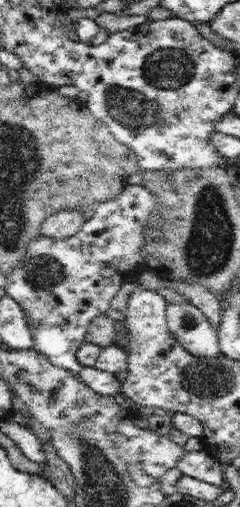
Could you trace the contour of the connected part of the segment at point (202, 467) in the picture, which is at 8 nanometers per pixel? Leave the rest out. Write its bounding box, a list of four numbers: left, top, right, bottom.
[176,451,224,486]

